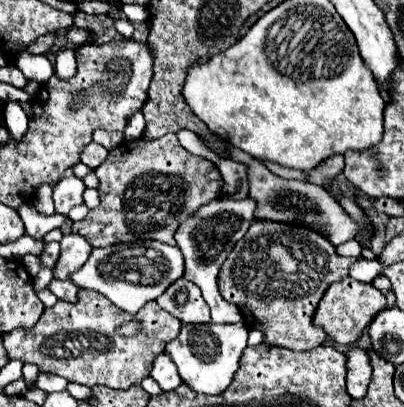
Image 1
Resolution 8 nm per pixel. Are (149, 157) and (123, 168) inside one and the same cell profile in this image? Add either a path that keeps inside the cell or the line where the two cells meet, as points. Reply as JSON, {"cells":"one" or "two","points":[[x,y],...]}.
{"cells":"one","points":[[137,158]]}

